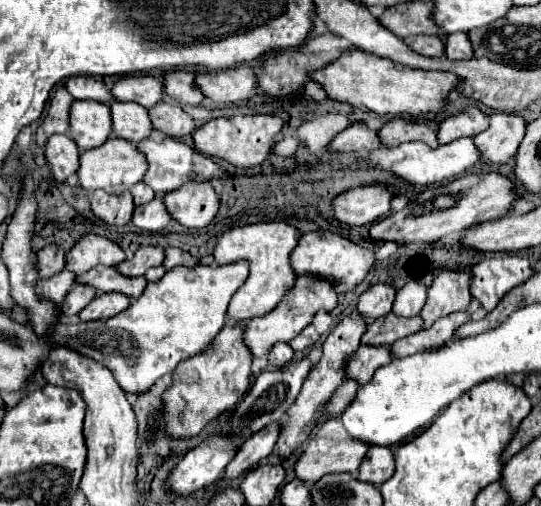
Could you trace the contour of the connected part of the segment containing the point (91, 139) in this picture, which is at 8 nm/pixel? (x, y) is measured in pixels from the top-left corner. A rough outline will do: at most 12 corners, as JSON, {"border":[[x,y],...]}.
{"border":[[94,100],[70,106],[70,138],[80,150],[108,140],[110,106]]}

